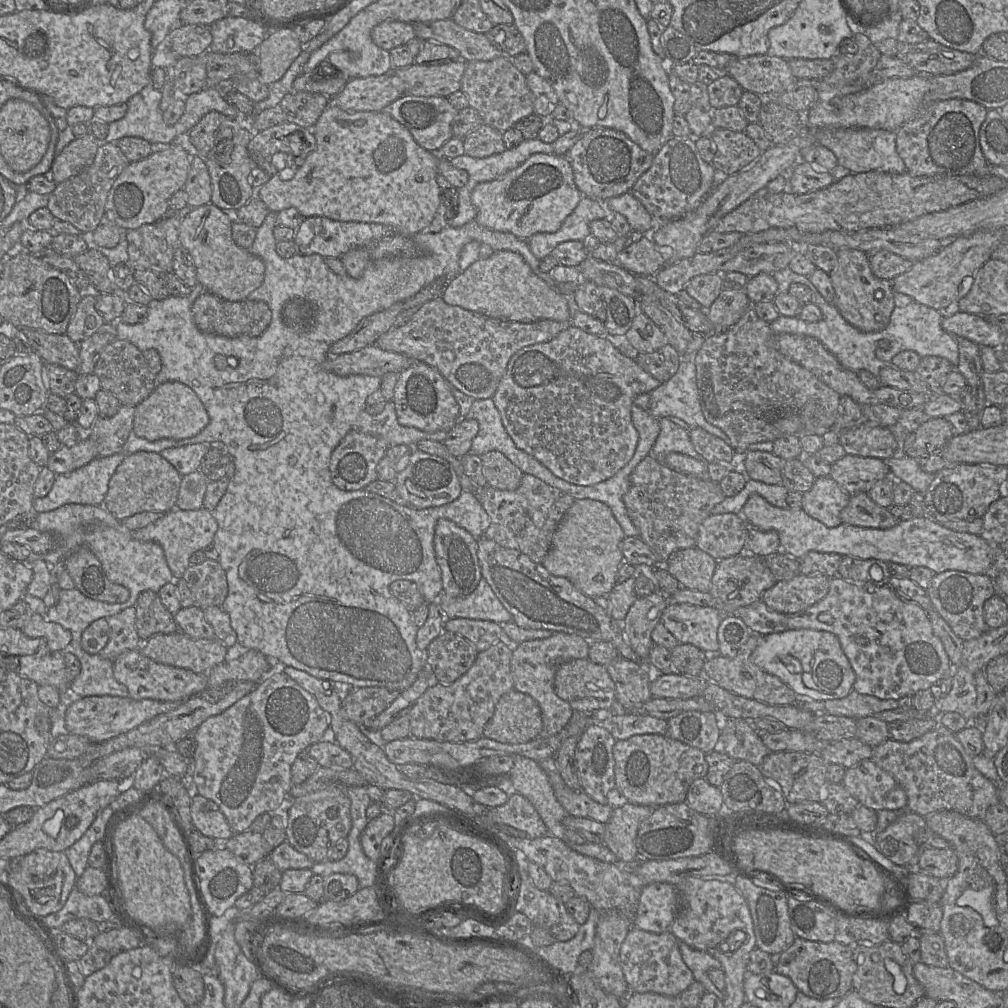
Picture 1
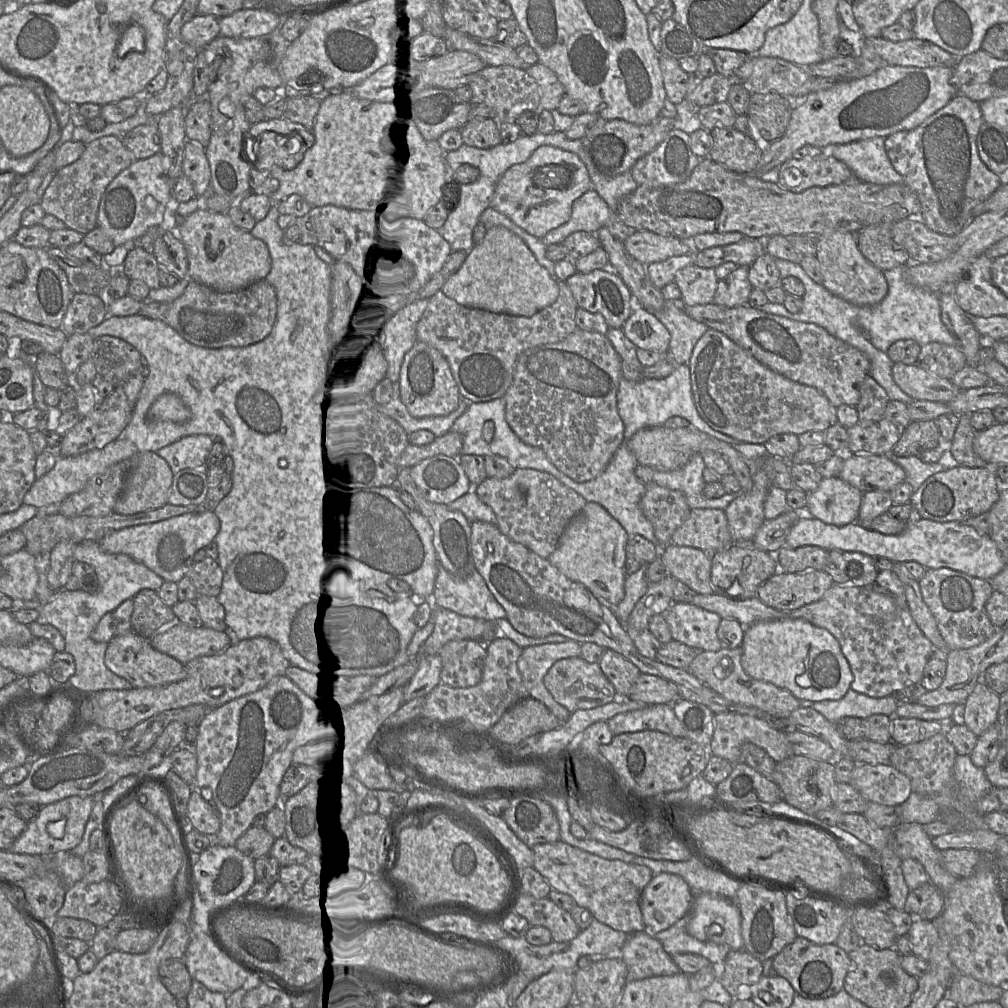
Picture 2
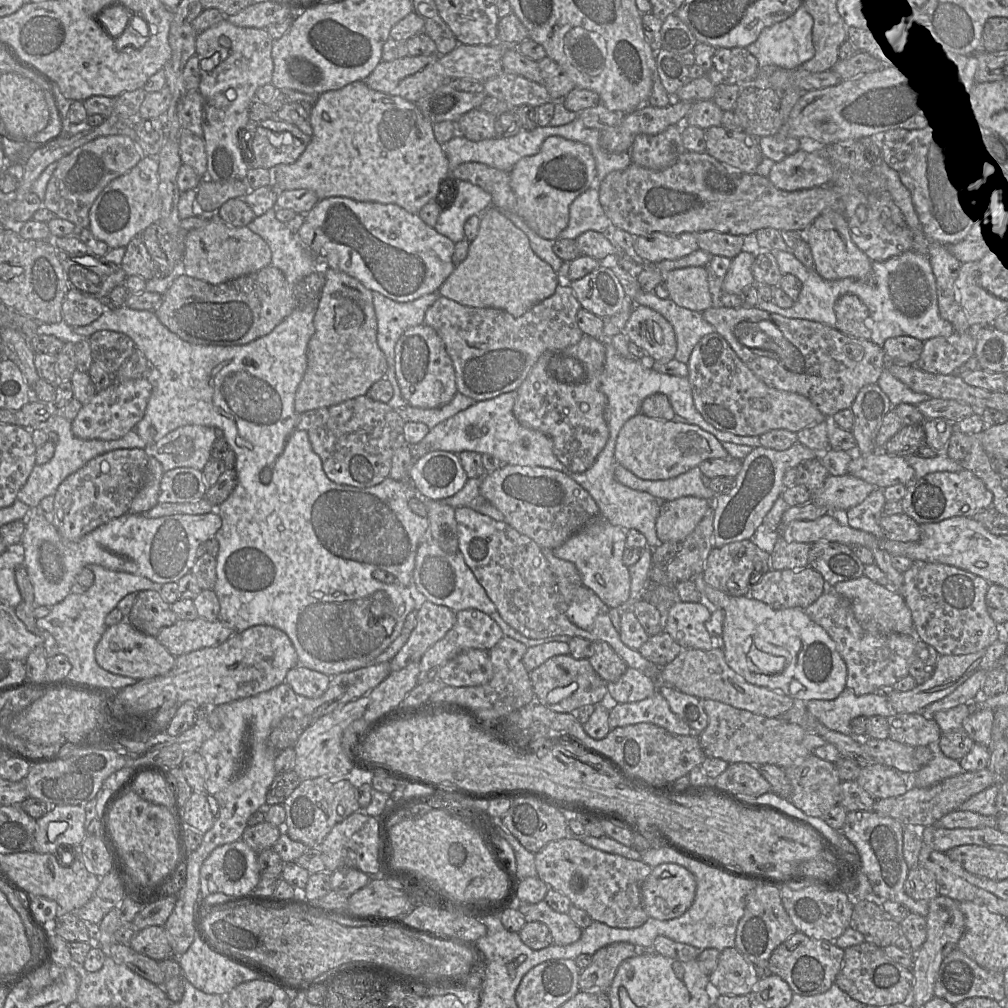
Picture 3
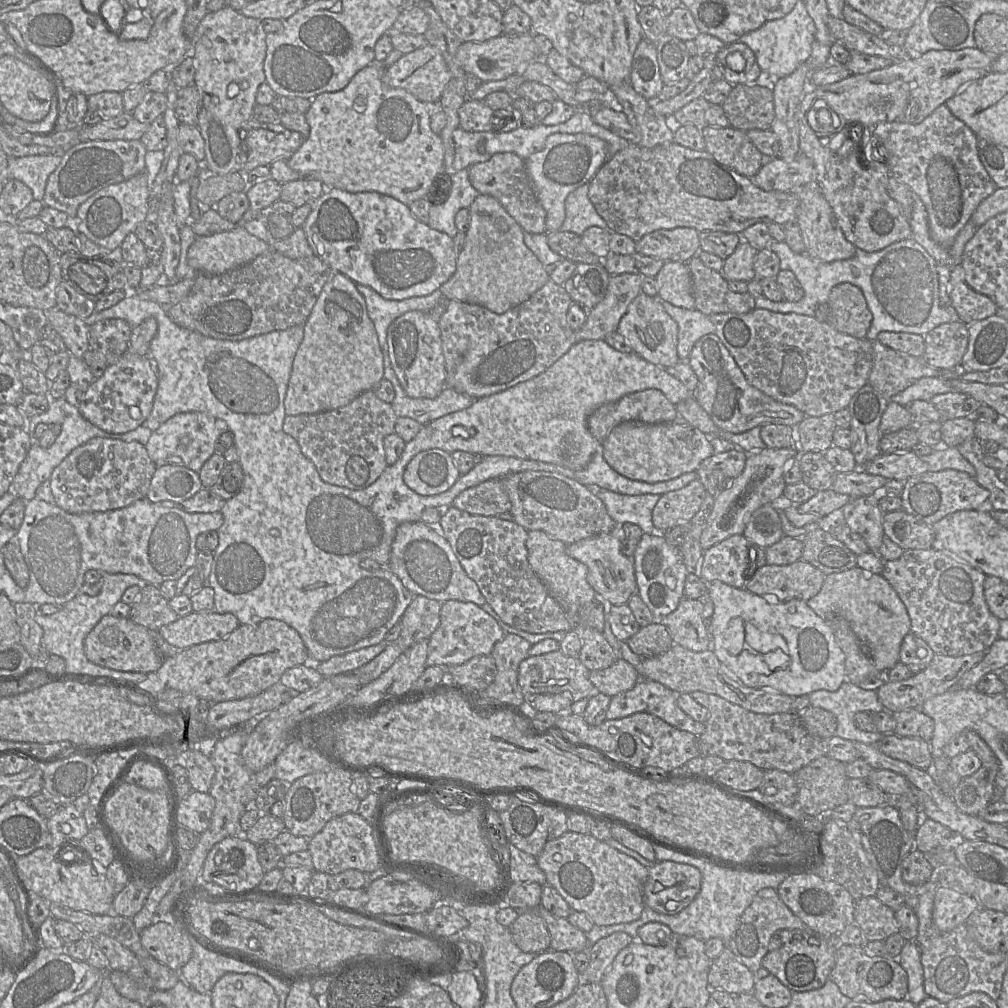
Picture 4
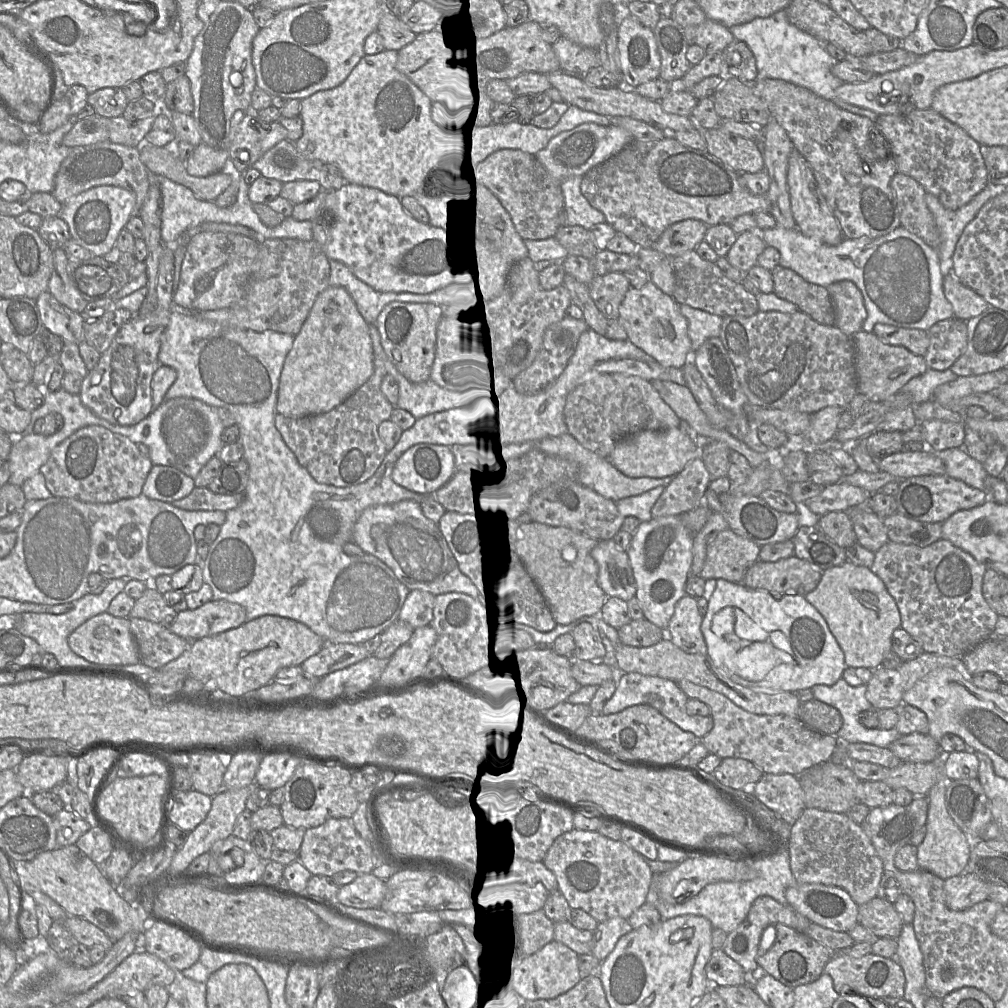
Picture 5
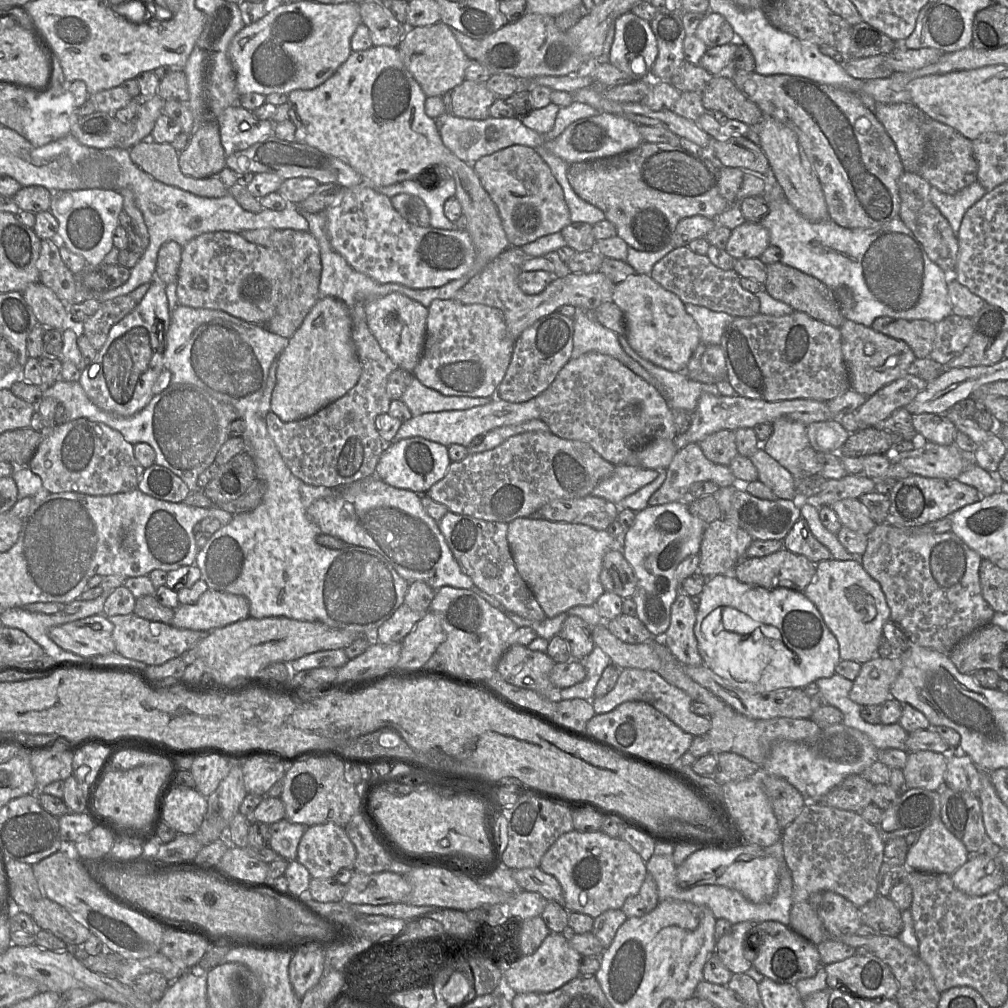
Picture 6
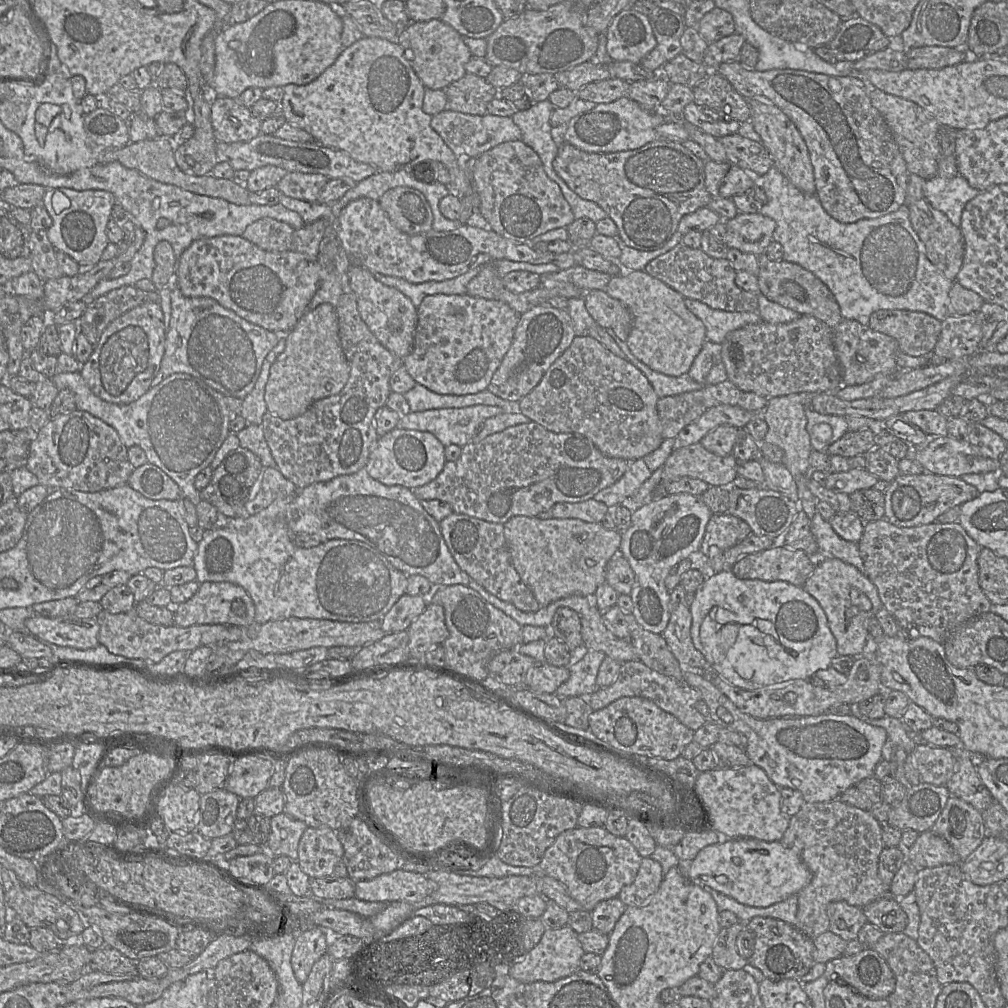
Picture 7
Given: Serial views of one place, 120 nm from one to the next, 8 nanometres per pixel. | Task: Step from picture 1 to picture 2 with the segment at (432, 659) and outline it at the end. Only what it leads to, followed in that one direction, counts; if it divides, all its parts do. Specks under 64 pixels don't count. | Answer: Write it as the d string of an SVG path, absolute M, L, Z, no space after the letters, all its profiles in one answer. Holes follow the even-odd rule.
M472 639L447 642L438 653L442 661L440 682L455 688L477 685L482 679L486 653L485 645Z

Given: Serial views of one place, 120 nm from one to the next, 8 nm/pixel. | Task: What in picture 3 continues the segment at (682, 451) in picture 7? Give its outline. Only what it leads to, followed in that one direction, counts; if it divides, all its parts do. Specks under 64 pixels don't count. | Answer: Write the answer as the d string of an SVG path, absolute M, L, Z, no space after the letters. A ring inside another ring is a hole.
M694 496L664 501L656 519L660 542L682 543L702 520L709 506L709 500Z

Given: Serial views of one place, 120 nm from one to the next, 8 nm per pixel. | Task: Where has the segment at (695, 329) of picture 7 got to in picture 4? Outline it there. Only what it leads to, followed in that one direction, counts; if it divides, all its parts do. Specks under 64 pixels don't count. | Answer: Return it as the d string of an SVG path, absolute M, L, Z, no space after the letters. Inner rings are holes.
M641 292L628 306L626 313L620 320L618 325L618 331L625 337L633 351L645 359L646 361L660 366L662 368L667 368L673 366L680 361L677 352L678 344L678 325L665 311L661 301L660 296L648 296Z

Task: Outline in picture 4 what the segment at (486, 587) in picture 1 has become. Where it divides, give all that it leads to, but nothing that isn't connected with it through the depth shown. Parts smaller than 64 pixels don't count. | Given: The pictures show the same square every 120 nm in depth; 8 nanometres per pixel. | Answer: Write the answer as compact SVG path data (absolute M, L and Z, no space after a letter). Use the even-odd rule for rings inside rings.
M422 520L401 524L392 543L388 569L401 580L414 595L425 596L440 603L457 600L482 606L487 601L478 585L472 580L453 552L451 545L439 529Z

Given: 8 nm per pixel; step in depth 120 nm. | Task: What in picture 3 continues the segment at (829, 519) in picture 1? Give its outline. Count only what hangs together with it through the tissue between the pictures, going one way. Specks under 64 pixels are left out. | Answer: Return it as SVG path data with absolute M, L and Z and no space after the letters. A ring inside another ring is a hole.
M850 474L829 475L823 487L812 493L811 501L830 510L847 511L862 503L874 490L873 485Z

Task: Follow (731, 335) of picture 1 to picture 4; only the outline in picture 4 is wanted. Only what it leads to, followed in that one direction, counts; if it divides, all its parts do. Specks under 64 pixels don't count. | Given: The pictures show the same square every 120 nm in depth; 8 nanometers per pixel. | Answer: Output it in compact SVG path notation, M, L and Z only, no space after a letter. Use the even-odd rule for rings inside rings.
M715 333L700 338L686 361L698 378L698 386L691 392L692 396L722 430L739 434L764 424L794 427L806 417L796 407L778 402L753 387Z

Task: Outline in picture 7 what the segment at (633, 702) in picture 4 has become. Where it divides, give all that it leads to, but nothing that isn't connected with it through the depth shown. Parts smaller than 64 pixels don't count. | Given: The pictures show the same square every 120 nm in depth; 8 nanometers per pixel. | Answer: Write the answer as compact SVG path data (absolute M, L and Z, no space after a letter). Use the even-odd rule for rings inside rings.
M640 660L623 663L613 684L608 687L598 688L588 697L588 703L593 711L597 711L622 697L643 697L649 699L694 731L708 721L697 710L697 703L702 700L700 691L689 686L684 680L676 680L652 670Z

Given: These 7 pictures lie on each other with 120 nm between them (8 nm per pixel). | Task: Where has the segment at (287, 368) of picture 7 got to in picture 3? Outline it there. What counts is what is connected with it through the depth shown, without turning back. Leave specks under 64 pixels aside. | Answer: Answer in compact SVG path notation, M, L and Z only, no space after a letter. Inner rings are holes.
M325 267L325 284L313 320L314 334L307 347L307 368L297 388L297 413L330 407L367 395L371 386L385 378L388 364L377 343L373 292L348 274Z

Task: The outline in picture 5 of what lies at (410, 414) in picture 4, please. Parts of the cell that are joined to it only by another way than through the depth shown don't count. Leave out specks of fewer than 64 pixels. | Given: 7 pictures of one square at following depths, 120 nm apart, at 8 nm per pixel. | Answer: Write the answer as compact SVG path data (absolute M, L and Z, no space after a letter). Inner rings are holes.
M369 324L374 358L384 362L387 374L391 375L399 386L399 399L395 407L411 413L416 419L447 410L474 406L480 398L460 395L446 390L431 380L412 383L407 380L388 359L381 344L381 336L376 325Z

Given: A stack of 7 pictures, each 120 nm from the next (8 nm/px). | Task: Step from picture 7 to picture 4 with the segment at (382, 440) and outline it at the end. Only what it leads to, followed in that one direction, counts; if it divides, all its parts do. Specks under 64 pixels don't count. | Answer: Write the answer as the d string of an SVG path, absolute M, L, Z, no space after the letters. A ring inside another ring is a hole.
M429 449L420 452L410 461L403 480L417 494L431 496L447 491L460 475L450 453Z

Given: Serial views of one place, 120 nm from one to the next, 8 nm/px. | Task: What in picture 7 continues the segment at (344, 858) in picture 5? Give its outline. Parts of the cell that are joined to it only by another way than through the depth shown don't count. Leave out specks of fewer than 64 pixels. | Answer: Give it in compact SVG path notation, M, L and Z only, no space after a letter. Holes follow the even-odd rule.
M308 827L299 841L297 862L310 878L324 878L333 875L334 867L343 855L337 831Z

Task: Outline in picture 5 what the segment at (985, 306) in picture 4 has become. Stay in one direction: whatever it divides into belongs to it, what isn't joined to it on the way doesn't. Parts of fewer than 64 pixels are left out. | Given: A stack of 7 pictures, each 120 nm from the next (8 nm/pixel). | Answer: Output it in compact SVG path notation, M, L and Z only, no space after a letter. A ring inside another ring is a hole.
M952 271L944 277L944 294L952 305L954 316L965 321L982 314L990 306L982 296L961 283Z

